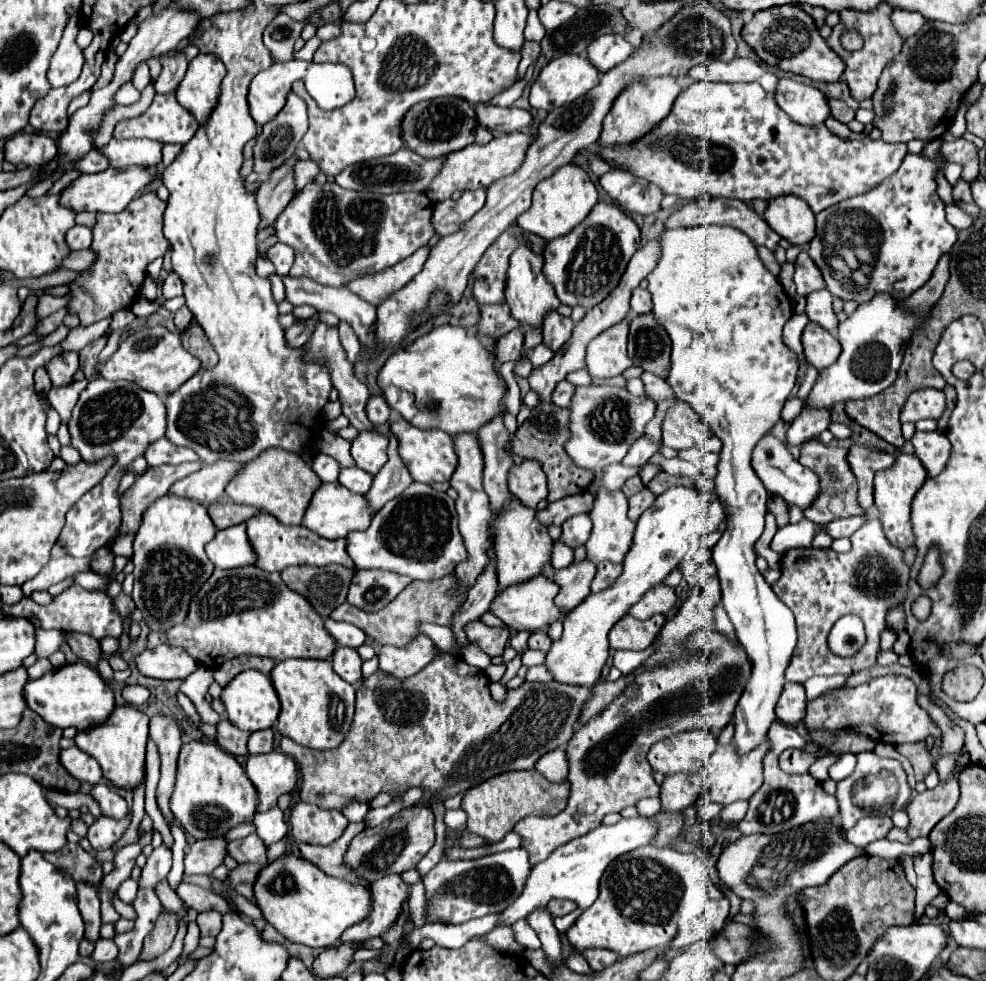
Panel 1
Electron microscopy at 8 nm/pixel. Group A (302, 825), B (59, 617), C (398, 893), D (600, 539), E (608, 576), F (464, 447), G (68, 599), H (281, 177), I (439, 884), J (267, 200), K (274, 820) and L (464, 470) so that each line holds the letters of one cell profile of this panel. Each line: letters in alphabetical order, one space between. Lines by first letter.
A
B G
C
D
E
F L
H J
I
K

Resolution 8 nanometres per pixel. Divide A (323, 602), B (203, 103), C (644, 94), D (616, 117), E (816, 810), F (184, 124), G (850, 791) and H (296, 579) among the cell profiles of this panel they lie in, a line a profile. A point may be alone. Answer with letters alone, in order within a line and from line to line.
A H
B
C D
E
F
G

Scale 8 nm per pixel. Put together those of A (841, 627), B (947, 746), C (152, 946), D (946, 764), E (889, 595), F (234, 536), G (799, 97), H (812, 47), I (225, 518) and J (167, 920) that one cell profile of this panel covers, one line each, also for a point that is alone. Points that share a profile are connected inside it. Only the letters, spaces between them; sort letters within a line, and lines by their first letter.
A
B
C J
D
E
F
G
H
I

